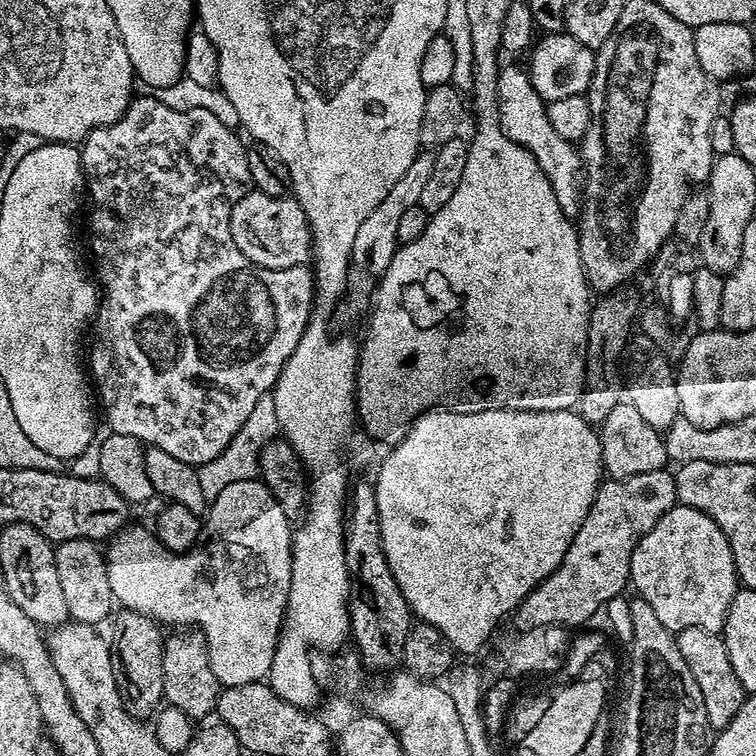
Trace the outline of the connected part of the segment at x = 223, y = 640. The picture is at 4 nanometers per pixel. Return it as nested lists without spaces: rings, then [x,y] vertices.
[[[263,479],[243,480],[242,482],[232,482],[230,486],[226,486],[226,490],[222,490],[222,494],[211,497],[208,505],[208,511],[203,517],[200,525],[200,539],[197,540],[195,546],[188,552],[169,552],[163,546],[156,546],[156,549],[148,556],[148,536],[150,540],[150,532],[144,528],[132,528],[133,526],[125,526],[111,537],[110,543],[106,548],[106,559],[108,562],[108,577],[112,586],[113,597],[117,601],[124,603],[123,607],[129,612],[137,612],[138,614],[146,614],[150,619],[155,620],[161,626],[167,624],[176,624],[172,626],[191,626],[193,629],[204,633],[204,637],[208,639],[208,653],[210,654],[211,666],[214,674],[219,678],[221,685],[224,686],[242,686],[243,684],[259,684],[265,679],[264,676],[272,668],[272,663],[277,663],[278,649],[282,644],[282,629],[284,626],[284,611],[288,605],[288,595],[290,594],[290,578],[292,577],[292,533],[293,525],[288,525],[288,516],[284,513],[285,505],[267,488],[262,482]]]

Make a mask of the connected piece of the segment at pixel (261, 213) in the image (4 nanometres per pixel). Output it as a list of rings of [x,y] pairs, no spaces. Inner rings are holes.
[[[248,191],[230,210],[230,234],[234,234],[234,246],[238,246],[250,262],[270,270],[305,266],[314,256],[312,227],[302,206],[291,195],[271,196],[265,192]]]

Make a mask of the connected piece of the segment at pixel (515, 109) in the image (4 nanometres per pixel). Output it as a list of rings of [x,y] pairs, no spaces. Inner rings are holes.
[[[516,64],[501,67],[498,78],[498,106],[500,107],[500,125],[504,132],[518,146],[530,150],[546,178],[550,178],[550,186],[554,186],[554,194],[558,198],[558,206],[569,216],[575,217],[582,203],[582,161],[573,141],[562,138],[554,130],[548,117],[548,106],[532,85],[532,78],[527,67]]]

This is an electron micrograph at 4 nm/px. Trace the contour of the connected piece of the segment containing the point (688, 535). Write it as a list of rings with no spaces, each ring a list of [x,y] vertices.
[[[677,503],[640,539],[632,555],[630,570],[631,587],[640,591],[637,592],[639,599],[650,602],[654,614],[658,614],[658,622],[662,622],[669,632],[675,634],[690,626],[698,626],[702,630],[723,633],[730,602],[738,591],[738,581],[730,546],[722,530],[709,516]]]

